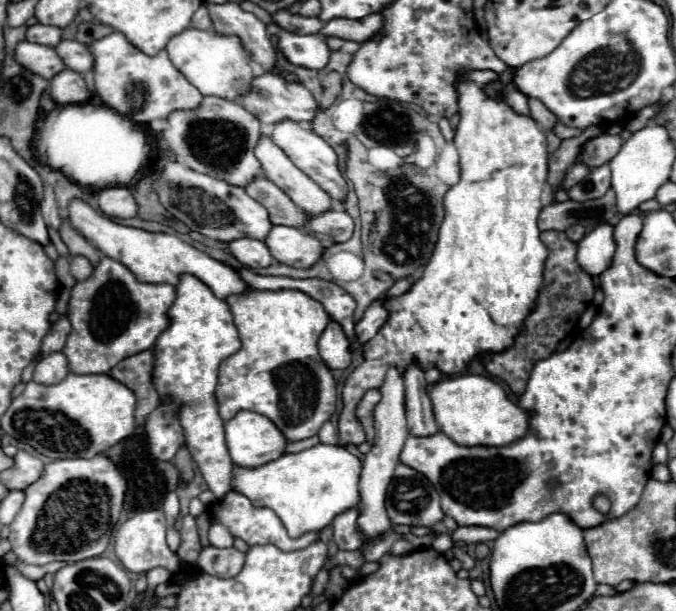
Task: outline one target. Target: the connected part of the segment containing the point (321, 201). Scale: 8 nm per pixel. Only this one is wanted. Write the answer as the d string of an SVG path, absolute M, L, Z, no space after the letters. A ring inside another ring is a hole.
M262 137L254 153L262 163L264 175L276 183L306 215L312 217L330 211L330 195L322 191L306 173L302 173L270 137Z

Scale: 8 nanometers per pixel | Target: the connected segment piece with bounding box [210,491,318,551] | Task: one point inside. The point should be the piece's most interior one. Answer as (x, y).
(256, 526)

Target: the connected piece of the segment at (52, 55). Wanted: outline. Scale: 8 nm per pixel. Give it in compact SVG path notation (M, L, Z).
M22 41L16 47L16 59L26 67L28 71L42 75L44 79L52 79L56 73L66 69L64 61L58 57L54 47L48 45L38 45L30 41Z

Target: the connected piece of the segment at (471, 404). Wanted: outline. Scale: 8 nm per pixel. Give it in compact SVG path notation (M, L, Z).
M460 375L446 377L434 387L428 387L428 395L434 405L434 417L442 433L462 447L502 447L508 445L528 431L530 415L508 399L506 391L484 375Z

